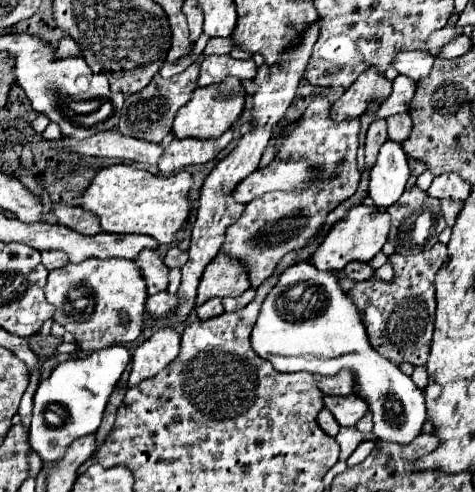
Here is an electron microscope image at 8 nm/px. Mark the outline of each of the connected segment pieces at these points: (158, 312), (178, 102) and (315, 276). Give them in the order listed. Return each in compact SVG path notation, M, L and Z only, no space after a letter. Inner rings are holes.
M161 292L161 294L153 294L147 298L147 314L151 318L165 318L169 314L173 314L175 306L177 306L177 296L169 294L169 292Z
M199 56L185 72L181 72L169 80L163 80L157 74L145 90L141 90L137 94L129 94L125 98L125 106L121 110L121 120L117 124L117 130L125 136L133 136L133 138L149 140L149 142L161 142L171 132L171 124L173 124L177 110L191 100L191 94L197 88L201 62L203 62L203 56Z
M311 262L289 266L261 306L261 314L251 334L251 346L257 356L269 360L279 372L311 372L333 376L337 370L349 368L359 382L357 396L371 406L373 434L377 440L405 446L421 434L427 420L423 392L407 374L399 370L399 366L385 360L381 354L377 354L377 350L371 350L365 326L361 322L361 312L339 288L333 272L319 272L311 266ZM309 280L315 280L315 288L319 288L321 296L315 310L309 310L303 318L297 318L289 308L283 308L287 302L285 292L295 284L309 286Z

